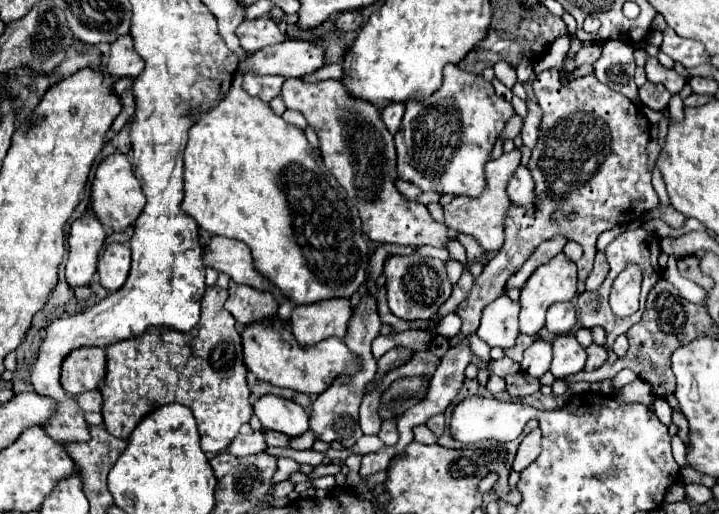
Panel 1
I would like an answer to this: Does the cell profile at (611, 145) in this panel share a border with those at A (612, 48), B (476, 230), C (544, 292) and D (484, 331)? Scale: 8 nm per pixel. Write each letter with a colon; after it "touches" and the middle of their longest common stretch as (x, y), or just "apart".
A: touches (609, 86)
B: touches (504, 229)
C: touches (576, 273)
D: touches (482, 311)

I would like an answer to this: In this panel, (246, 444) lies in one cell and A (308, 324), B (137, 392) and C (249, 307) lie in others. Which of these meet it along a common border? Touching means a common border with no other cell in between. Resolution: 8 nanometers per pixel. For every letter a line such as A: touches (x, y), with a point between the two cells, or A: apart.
A: apart
B: touches (231, 441)
C: apart

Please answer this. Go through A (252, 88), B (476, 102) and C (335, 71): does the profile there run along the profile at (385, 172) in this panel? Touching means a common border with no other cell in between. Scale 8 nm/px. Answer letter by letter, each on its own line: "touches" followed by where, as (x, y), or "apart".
A: touches (281, 86)
B: touches (396, 169)
C: touches (319, 81)

